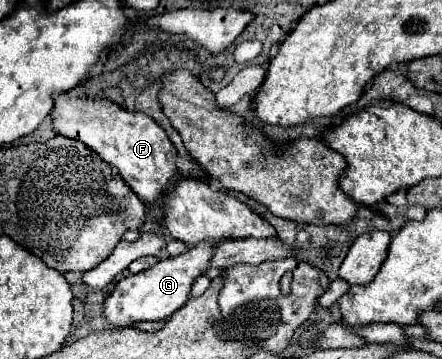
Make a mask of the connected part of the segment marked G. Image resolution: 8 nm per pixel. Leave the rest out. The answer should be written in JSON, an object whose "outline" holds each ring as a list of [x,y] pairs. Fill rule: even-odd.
{"outline":[[[199,244],[199,248],[189,248],[189,252],[179,256],[169,256],[159,260],[153,268],[127,276],[117,282],[111,296],[105,300],[105,318],[113,328],[125,328],[135,322],[153,322],[153,320],[167,320],[175,310],[179,310],[187,298],[191,284],[197,280],[199,274],[205,274],[209,262],[215,254],[217,244]]]}

